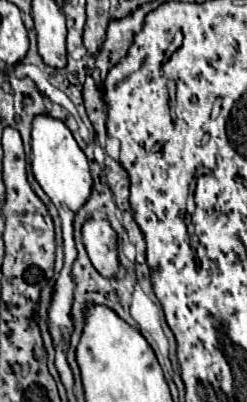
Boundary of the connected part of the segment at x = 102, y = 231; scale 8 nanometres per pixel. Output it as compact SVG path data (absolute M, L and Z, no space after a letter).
M87 220L83 226L83 244L95 270L105 278L115 278L119 270L117 234L109 222Z

